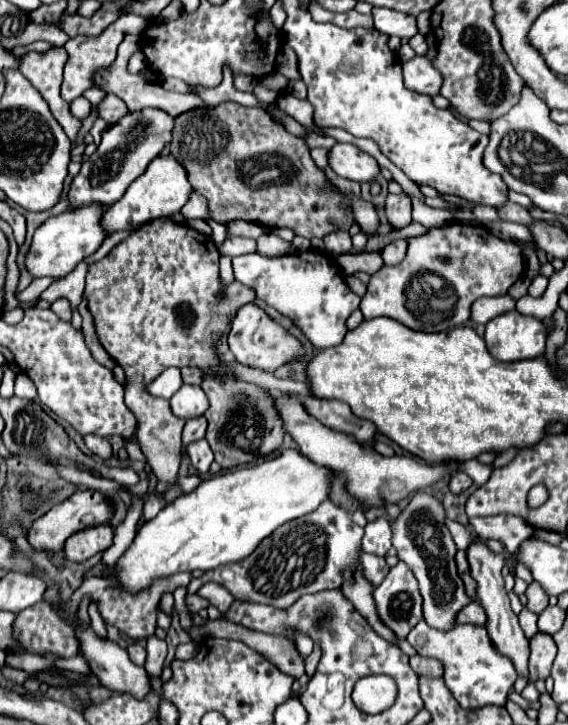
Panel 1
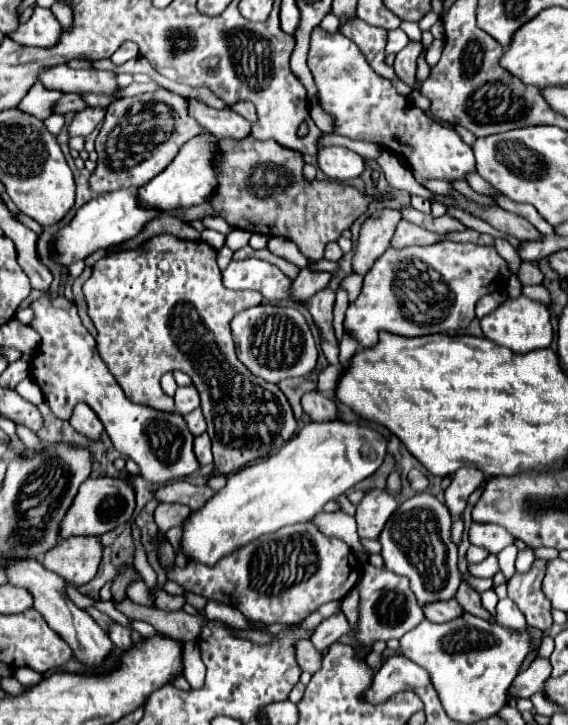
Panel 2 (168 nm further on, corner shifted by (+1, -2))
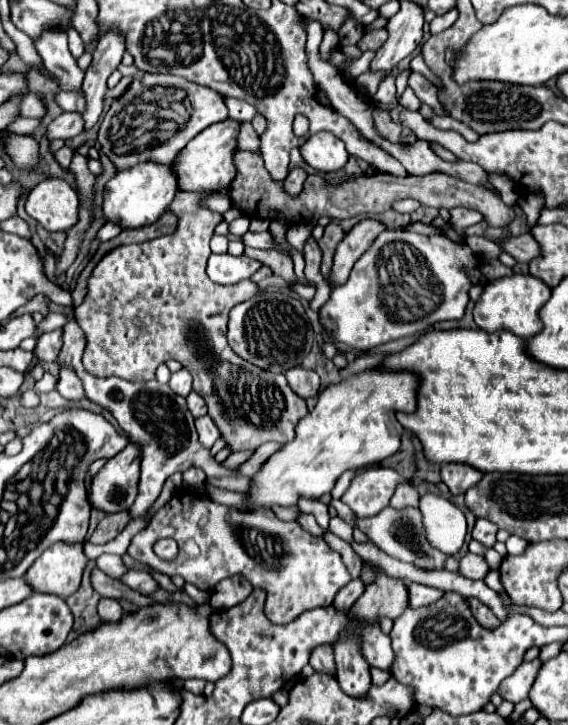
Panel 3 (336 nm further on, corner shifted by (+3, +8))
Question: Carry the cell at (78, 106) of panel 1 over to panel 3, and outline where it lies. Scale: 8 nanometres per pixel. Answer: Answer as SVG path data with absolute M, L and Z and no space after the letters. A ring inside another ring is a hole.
M18 118L13 123L9 124L3 131L28 134L31 133L32 130L36 130L38 124L40 124L40 119Z

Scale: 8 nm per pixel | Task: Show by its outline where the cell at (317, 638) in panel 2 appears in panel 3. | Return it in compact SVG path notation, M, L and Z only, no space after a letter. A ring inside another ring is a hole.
M358 578L358 580L352 580L350 584L346 584L338 594L336 594L336 600L334 600L334 604L336 604L336 608L350 608L356 600L358 600L358 596L364 592L364 582Z

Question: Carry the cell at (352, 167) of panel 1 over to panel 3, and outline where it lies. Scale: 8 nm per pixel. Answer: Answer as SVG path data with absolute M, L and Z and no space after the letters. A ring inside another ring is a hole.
M316 132L302 146L300 154L308 166L320 172L338 172L348 160L344 142L332 136L332 132Z

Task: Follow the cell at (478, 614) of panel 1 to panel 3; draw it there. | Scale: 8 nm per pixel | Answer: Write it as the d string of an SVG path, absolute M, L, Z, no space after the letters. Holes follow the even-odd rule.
M406 582L406 588L408 588L408 606L410 606L410 608L428 606L428 604L436 602L436 600L442 596L442 590L430 588L430 586L424 586L424 584Z

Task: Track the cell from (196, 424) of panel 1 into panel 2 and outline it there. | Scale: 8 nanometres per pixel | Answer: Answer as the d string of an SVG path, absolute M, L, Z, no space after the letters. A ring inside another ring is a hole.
M194 410L190 414L184 416L186 424L188 424L188 430L194 434L194 436L200 436L206 432L206 420L202 416L202 410Z

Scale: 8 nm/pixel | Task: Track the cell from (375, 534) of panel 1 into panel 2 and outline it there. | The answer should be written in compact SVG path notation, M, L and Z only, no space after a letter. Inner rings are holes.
M370 490L366 492L364 500L358 504L356 510L356 524L360 538L378 540L386 520L398 508L396 500L384 490Z

